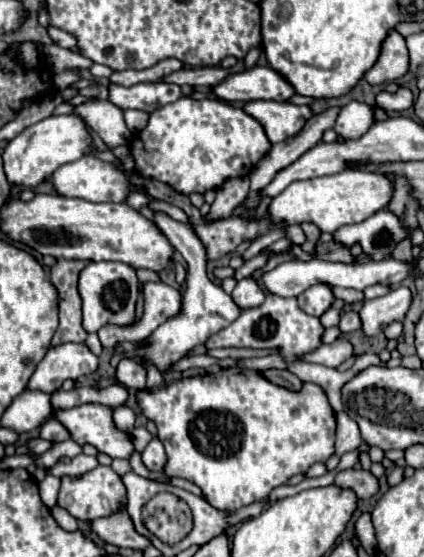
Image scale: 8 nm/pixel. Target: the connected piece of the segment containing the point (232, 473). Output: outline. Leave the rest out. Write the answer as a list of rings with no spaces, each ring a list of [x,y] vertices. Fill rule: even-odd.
[[[226,369],[218,375],[196,375],[172,381],[156,391],[142,389],[136,393],[136,403],[158,427],[158,439],[168,453],[168,465],[164,467],[166,475],[196,483],[216,509],[234,511],[260,501],[268,497],[274,487],[284,485],[292,475],[306,473],[310,465],[318,461],[324,463],[334,453],[336,417],[324,391],[314,383],[294,393],[272,385],[258,371]]]

